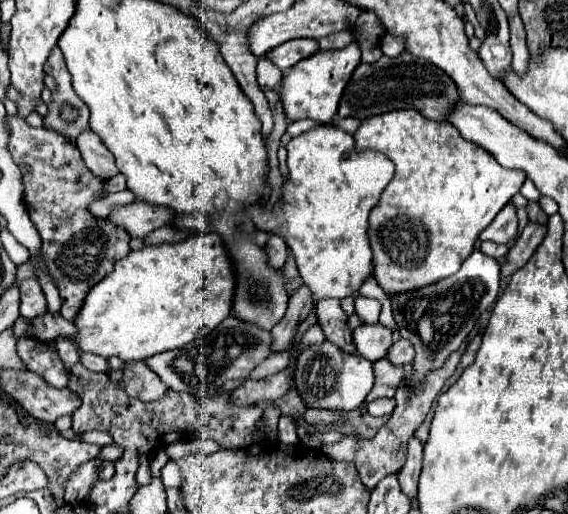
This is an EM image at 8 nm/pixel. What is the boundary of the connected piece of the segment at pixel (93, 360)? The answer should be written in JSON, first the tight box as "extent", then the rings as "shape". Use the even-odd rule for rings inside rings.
{"extent":[80,355,110,373],"shape":[[[82,355],[80,361],[82,361],[82,365],[84,365],[86,369],[90,369],[90,371],[96,371],[96,373],[110,373],[108,361],[106,361],[104,357],[100,357],[100,355]]]}

